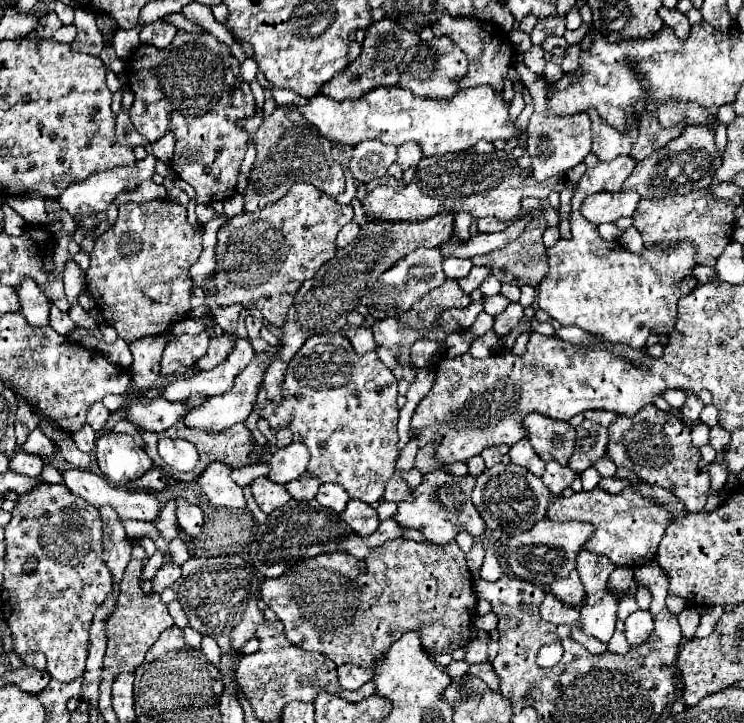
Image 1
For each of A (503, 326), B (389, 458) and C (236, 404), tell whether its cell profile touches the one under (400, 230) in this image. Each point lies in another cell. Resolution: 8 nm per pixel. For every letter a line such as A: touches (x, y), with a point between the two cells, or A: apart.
A: apart
B: touches (294, 355)
C: touches (266, 369)

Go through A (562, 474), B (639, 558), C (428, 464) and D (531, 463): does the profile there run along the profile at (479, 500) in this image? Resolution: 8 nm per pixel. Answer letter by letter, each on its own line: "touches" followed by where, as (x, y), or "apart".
A: touches (546, 487)
B: touches (548, 507)
C: apart
D: touches (526, 469)

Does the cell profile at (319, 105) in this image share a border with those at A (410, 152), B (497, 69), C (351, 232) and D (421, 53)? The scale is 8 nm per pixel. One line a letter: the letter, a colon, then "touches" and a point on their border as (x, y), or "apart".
A: touches (414, 143)
B: touches (483, 84)
C: apart
D: touches (425, 96)

